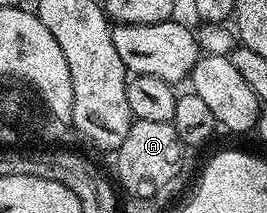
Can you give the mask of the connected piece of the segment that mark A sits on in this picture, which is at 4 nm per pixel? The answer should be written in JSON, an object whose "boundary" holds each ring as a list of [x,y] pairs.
{"boundary":[[[152,119],[134,120],[130,124],[128,136],[116,150],[118,157],[118,181],[126,195],[133,197],[152,197],[158,195],[167,182],[175,178],[184,166],[182,160],[184,146],[176,127],[169,121],[152,123]]]}

